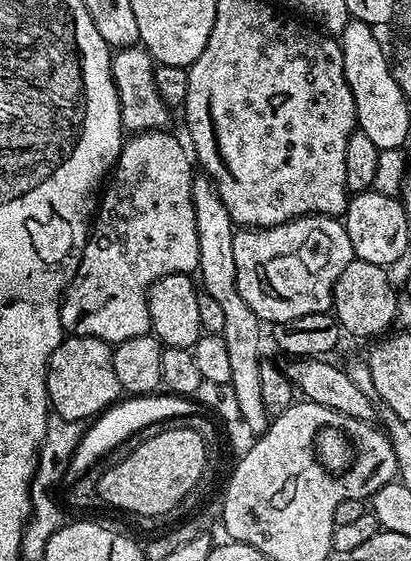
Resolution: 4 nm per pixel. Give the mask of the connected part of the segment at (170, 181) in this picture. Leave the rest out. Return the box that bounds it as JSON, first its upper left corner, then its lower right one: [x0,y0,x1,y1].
[59,129,199,347]

